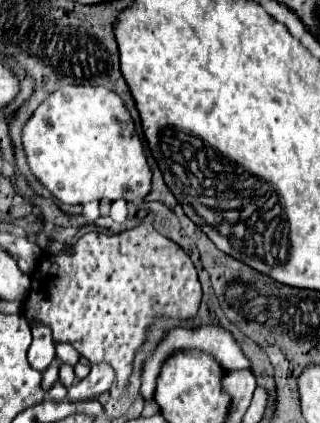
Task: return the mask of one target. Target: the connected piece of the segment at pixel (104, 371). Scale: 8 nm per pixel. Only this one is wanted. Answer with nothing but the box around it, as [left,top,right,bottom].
[69,363,115,401]

